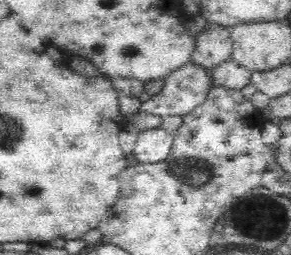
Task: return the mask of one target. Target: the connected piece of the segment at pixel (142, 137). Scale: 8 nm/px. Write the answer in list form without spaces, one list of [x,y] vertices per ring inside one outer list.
[[[151,128],[138,131],[137,142],[132,154],[140,163],[153,163],[165,160],[171,152],[174,133],[164,128]]]

